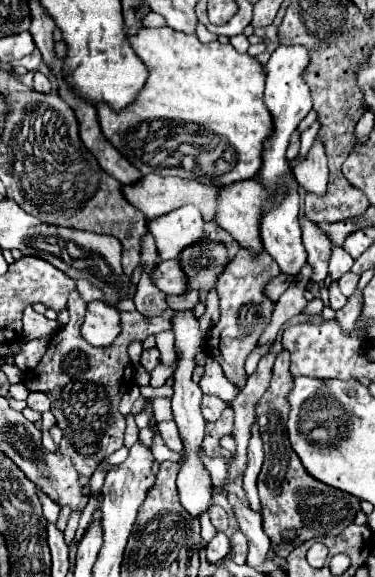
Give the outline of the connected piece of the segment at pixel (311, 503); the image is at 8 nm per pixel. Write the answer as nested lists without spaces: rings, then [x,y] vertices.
[[[281,352],[275,360],[271,386],[257,404],[257,424],[261,426],[261,438],[265,444],[265,466],[259,474],[259,496],[261,496],[261,516],[265,534],[271,540],[271,548],[277,556],[287,556],[299,544],[317,536],[337,536],[349,526],[357,514],[359,500],[341,490],[333,490],[323,482],[317,482],[305,472],[297,454],[293,452],[287,438],[287,418],[289,402],[287,396],[293,388],[293,376],[289,374],[289,354]]]

